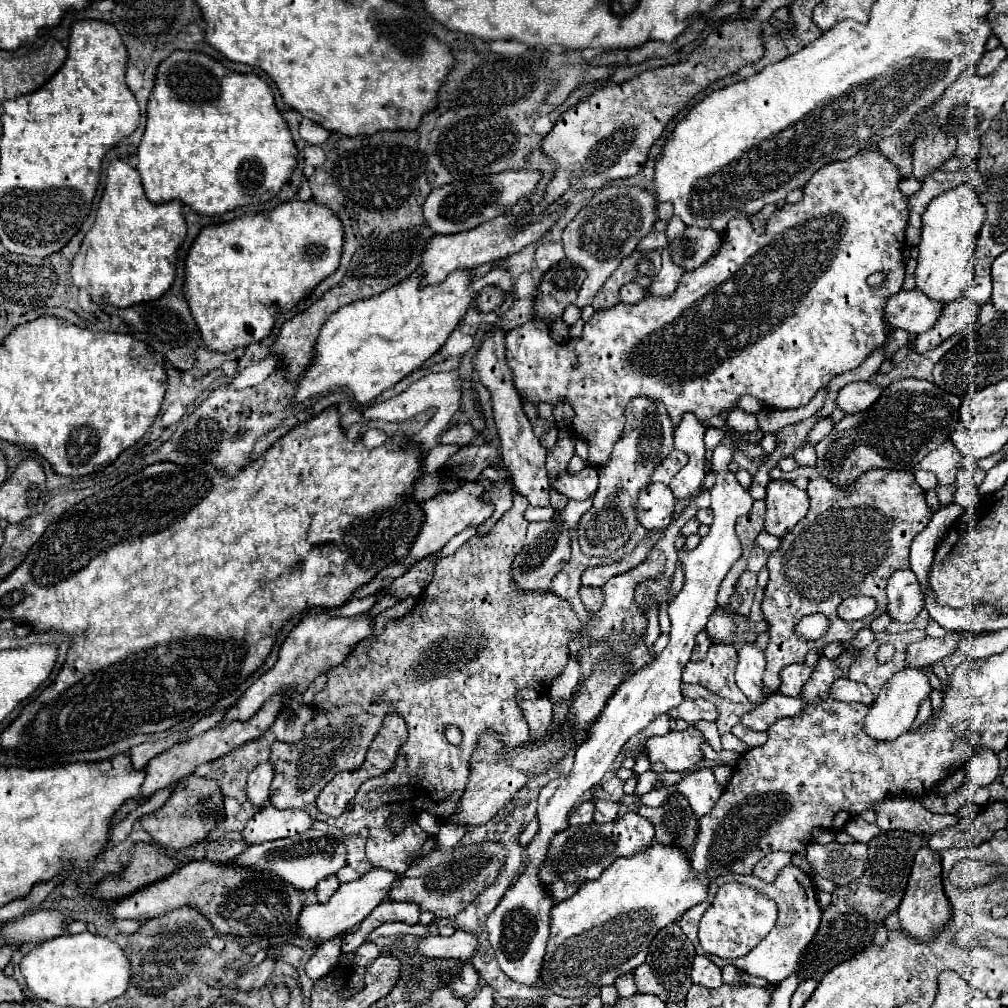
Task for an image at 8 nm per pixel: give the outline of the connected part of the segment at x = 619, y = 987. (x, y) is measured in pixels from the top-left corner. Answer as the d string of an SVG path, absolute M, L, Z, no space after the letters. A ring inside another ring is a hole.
M626 972L622 976L618 976L618 980L614 980L614 986L616 986L616 992L618 996L634 996L636 994L636 984L634 984L634 974L632 972Z

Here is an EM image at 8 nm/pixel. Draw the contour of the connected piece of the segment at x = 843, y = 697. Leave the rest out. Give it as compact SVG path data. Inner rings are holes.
M848 678L834 680L834 684L830 688L830 698L840 700L840 702L860 702L860 704L866 704L866 706L872 706L874 700L876 700L874 694L864 684L852 682Z

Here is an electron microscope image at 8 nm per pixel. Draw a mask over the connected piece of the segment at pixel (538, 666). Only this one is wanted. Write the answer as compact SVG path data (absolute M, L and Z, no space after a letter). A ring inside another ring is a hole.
M514 492L512 508L496 522L490 534L474 536L464 542L452 556L438 560L434 580L418 598L410 614L388 622L380 636L366 638L340 666L334 666L330 668L330 672L326 672L328 682L314 696L316 714L314 720L306 724L304 738L296 744L286 744L278 740L272 744L272 806L280 810L306 810L312 818L342 828L348 834L356 834L362 828L368 828L366 855L371 864L402 874L406 872L410 858L422 848L424 840L428 838L428 834L418 824L418 814L430 812L440 822L446 822L458 808L458 798L462 798L470 774L468 764L480 734L486 728L494 728L504 738L508 748L524 744L530 738L528 724L516 702L516 690L530 686L536 688L540 694L548 694L552 680L562 674L562 668L568 662L570 652L566 652L566 640L570 640L570 636L578 636L578 632L582 630L582 622L578 620L568 600L556 596L550 590L518 590L516 582L512 580L512 562L524 548L526 540L526 508L528 500ZM390 712L398 712L406 720L408 728L408 740L398 752L394 770L390 770L386 776L366 780L352 800L352 810L344 812L340 818L330 818L318 812L316 798L322 788L338 772L352 772L362 766L368 746L380 732L382 720ZM448 726L456 726L462 732L460 746L452 746L446 740L444 732ZM392 812L408 818L402 832L392 832L388 828Z

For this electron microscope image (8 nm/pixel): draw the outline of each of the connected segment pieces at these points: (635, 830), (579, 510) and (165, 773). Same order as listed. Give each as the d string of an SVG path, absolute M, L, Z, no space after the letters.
M628 812L624 818L608 824L592 822L588 826L570 826L552 838L548 858L540 868L540 880L554 900L562 902L576 894L582 882L598 878L618 856L632 856L650 842L654 842L654 826L634 812Z
M568 500L566 508L560 512L560 520L564 520L564 522L570 526L570 530L574 530L576 524L580 522L580 516L582 516L588 508L592 508L592 500L582 500L582 502Z
M282 696L282 700L266 700L266 704L260 708L260 712L256 712L250 720L246 720L246 722L234 720L230 726L214 726L214 728L210 728L208 732L204 732L200 736L194 736L194 738L190 738L190 740L186 740L182 744L176 744L172 750L166 750L166 752L154 756L146 764L146 780L142 784L142 792L146 794L146 798L150 798L156 790L166 788L172 782L178 782L178 780L190 776L196 770L196 766L212 762L212 760L224 756L224 754L228 754L230 750L260 738L262 732L268 730L270 724L274 724L278 712L282 712L282 704L286 704L286 696Z

